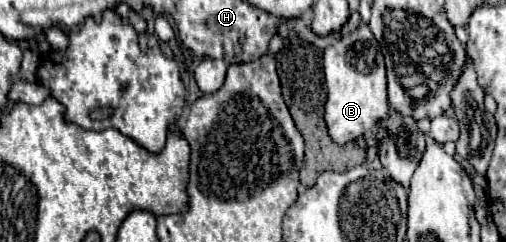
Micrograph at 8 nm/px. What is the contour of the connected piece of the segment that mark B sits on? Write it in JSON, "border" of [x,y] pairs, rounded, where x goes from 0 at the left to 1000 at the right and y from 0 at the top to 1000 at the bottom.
{"border":[[[711,103],[700,136],[676,153],[664,186],[640,211],[640,318],[648,360],[644,417],[644,517],[652,566],[680,599],[708,574],[719,541],[743,525],[767,475],[763,401],[763,285],[747,169],[739,161],[727,103]]]}

